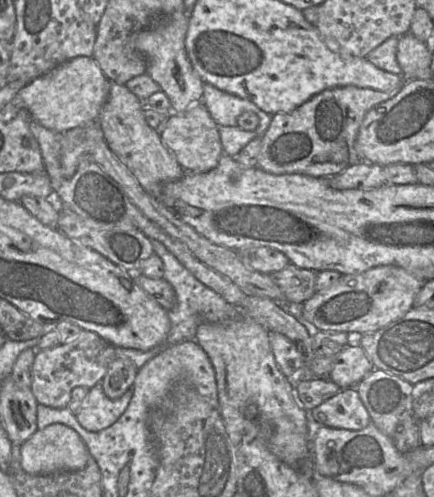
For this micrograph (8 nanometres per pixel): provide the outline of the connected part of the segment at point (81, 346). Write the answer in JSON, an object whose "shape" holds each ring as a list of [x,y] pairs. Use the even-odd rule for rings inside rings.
{"shape":[[[92,331],[79,334],[53,348],[36,350],[31,370],[30,389],[37,402],[51,408],[66,408],[75,387],[91,388],[100,383],[109,364],[116,358],[115,346]]]}

